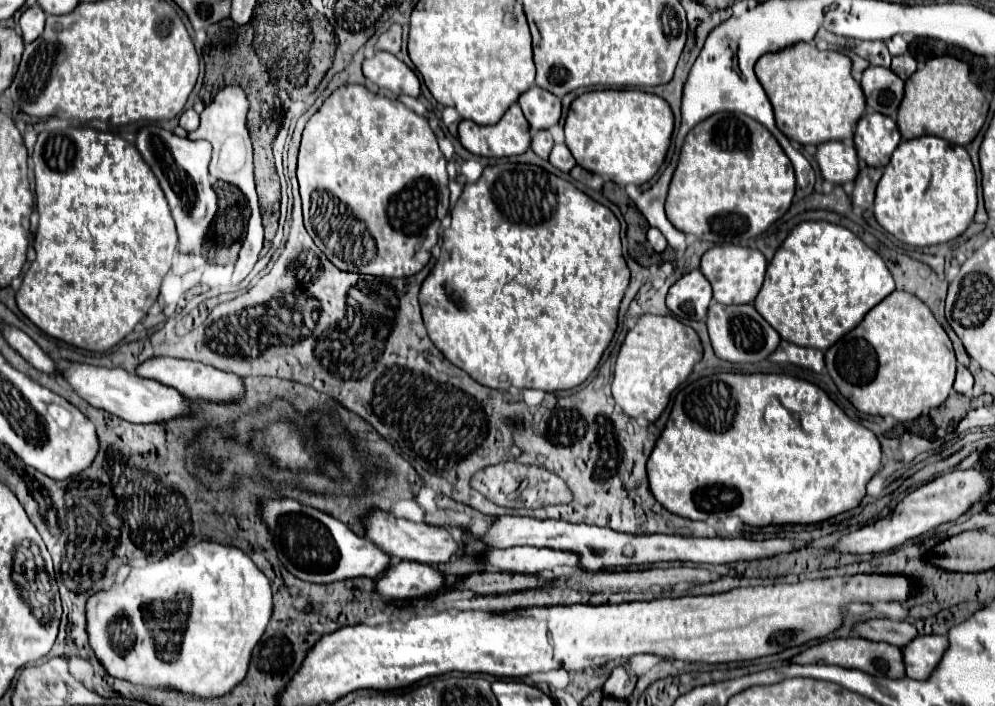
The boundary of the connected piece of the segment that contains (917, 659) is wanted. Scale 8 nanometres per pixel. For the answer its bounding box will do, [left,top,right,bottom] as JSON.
[903,635,949,681]

